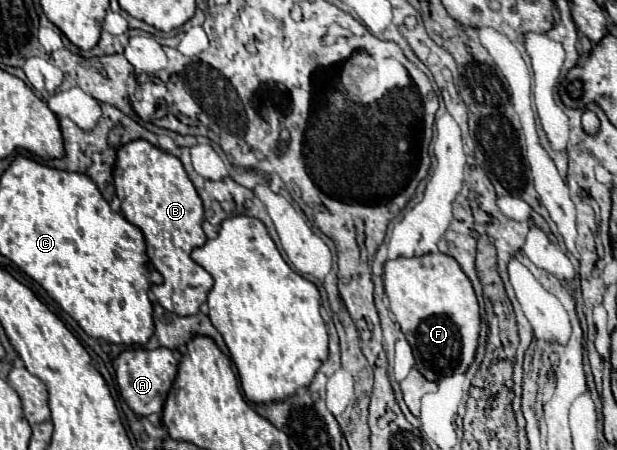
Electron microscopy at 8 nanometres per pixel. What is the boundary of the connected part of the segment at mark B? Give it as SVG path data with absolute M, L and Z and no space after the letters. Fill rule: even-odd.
M134 140L118 150L114 186L122 202L124 218L144 234L150 266L164 278L160 286L152 288L152 294L168 312L178 316L198 314L200 304L206 302L214 282L210 280L210 274L190 258L190 252L206 242L206 234L202 230L204 206L194 184L184 172L182 162L146 140Z

